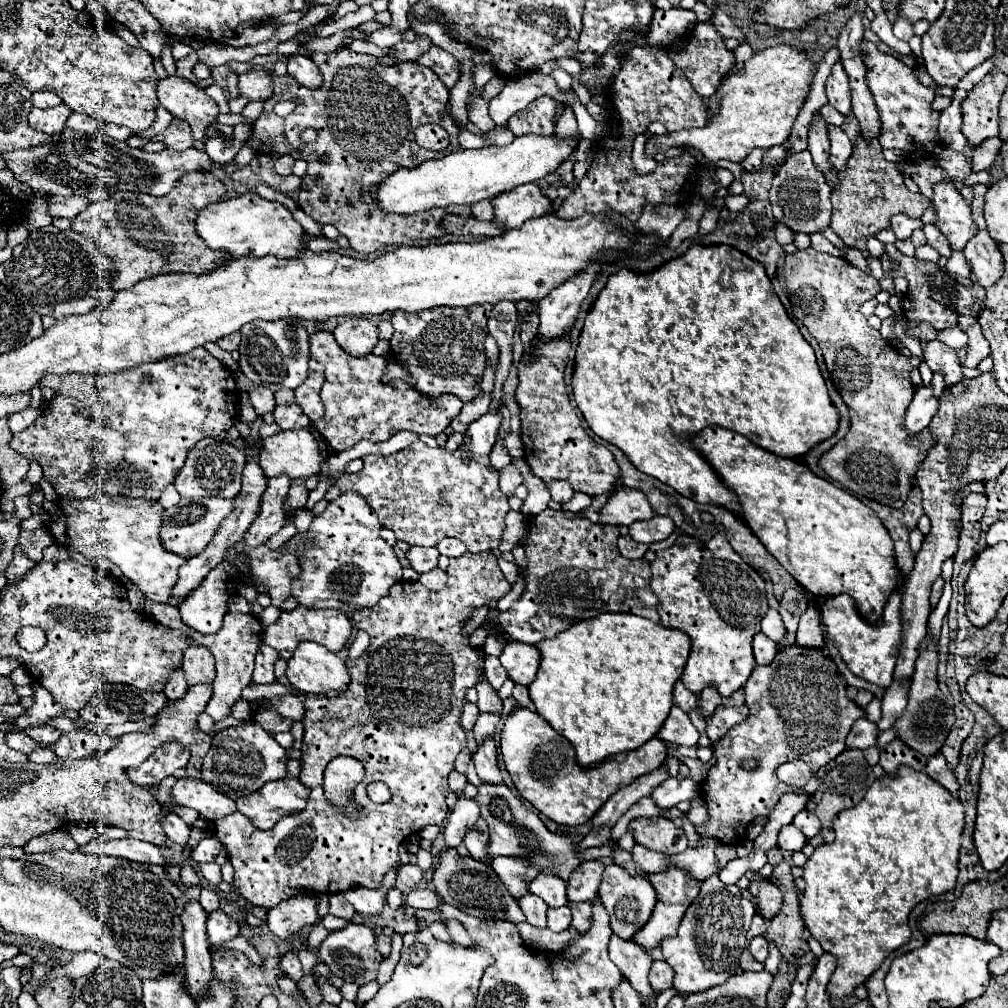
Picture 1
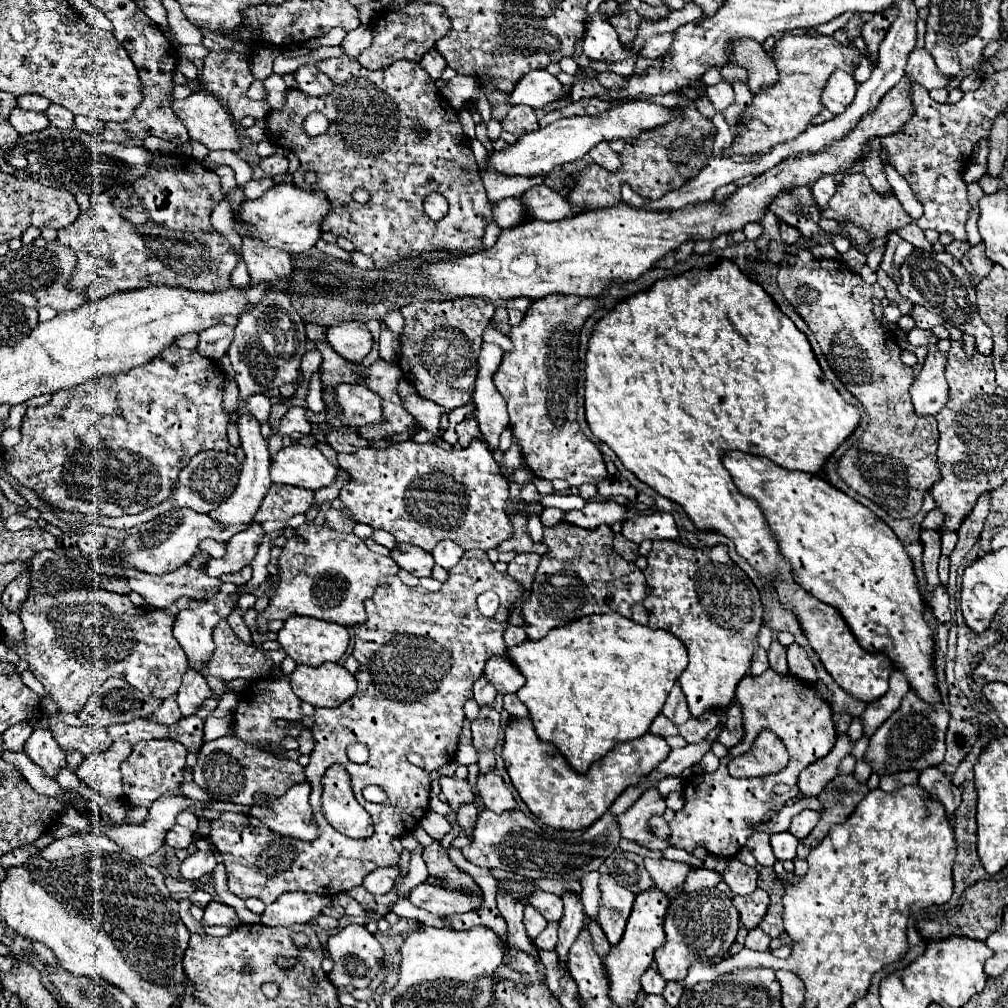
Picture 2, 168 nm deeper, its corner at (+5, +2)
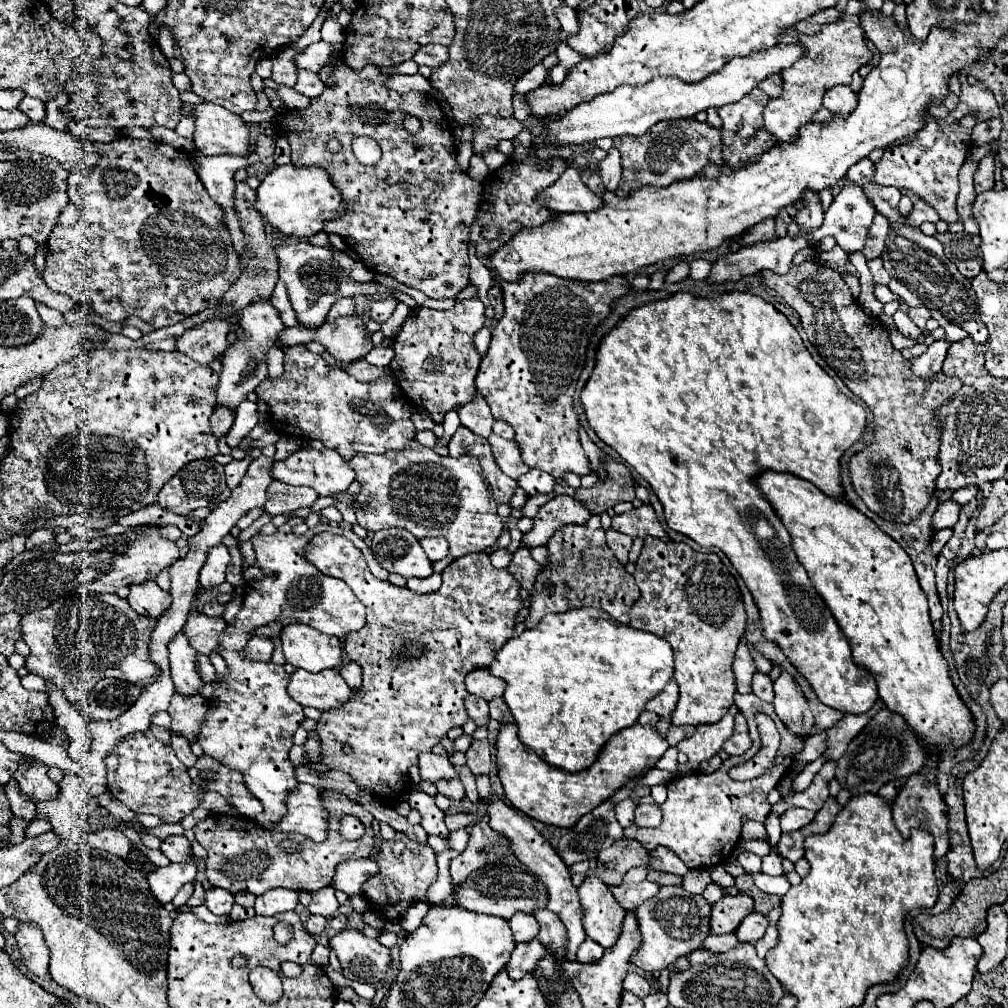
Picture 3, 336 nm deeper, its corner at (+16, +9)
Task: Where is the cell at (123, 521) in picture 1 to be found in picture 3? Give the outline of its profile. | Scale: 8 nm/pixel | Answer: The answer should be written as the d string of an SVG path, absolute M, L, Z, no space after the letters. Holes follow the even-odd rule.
M144 581L144 583L138 583L138 585L130 587L128 603L140 615L158 619L160 613L164 613L170 607L172 597L170 597L168 591L158 587L156 581Z

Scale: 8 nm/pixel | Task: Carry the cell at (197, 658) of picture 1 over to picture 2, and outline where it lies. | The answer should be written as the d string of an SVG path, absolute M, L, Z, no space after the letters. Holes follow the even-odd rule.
M189 670L183 676L183 684L181 684L179 692L177 692L177 704L181 708L183 718L193 716L201 708L203 700L207 700L209 696L213 696L213 694L211 694L203 674L197 674L195 670Z

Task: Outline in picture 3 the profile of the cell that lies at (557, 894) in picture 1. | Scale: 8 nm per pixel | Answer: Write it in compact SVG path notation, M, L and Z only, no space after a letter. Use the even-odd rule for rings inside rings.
M536 909L534 917L540 925L540 933L538 939L546 945L546 947L556 947L560 959L564 957L564 925L560 923L558 915L548 911L548 909Z

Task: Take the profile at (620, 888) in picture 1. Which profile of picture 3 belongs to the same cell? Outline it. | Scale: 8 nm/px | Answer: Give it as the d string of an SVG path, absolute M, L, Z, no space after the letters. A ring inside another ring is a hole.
M594 875L584 879L584 883L578 887L578 895L584 907L582 923L586 935L600 943L604 949L612 947L620 935L624 909L610 893L610 889Z

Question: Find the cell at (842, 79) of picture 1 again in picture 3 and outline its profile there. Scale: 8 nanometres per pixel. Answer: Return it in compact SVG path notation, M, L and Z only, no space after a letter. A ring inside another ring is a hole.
M836 85L832 89L828 89L824 93L824 101L822 105L832 111L832 113L840 113L840 115L848 115L850 111L854 111L856 107L856 95L850 87L846 85Z

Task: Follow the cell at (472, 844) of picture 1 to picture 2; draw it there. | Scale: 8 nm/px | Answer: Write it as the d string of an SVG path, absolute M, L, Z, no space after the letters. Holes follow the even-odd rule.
M469 802L465 806L459 806L459 810L457 810L457 822L459 822L459 826L463 830L467 830L467 832L473 830L473 826L477 822L477 814L479 814L477 802Z

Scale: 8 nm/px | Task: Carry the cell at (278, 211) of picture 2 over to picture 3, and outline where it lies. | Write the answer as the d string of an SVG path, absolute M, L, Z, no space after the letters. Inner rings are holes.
M282 165L272 169L264 181L260 183L260 187L256 189L256 209L262 215L262 219L266 223L270 223L276 231L284 233L284 235L292 235L292 237L310 237L318 231L322 231L322 225L326 219L338 219L344 213L344 203L342 203L342 193L332 185L332 181L328 179L328 173L320 167L292 167L292 165Z

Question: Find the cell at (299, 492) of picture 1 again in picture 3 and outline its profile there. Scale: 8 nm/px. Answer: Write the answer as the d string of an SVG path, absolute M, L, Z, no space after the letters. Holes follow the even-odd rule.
M272 479L272 483L266 489L266 505L262 509L270 515L284 515L300 507L310 507L316 501L316 497L316 491L308 487L294 487L278 479Z

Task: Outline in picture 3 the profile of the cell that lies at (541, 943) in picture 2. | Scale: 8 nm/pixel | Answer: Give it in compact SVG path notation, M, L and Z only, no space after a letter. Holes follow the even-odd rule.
M534 937L532 941L526 941L526 943L518 943L506 965L512 979L520 979L522 975L534 971L536 959L540 959L540 955L544 955L544 951L546 951L546 947L538 941L538 937Z

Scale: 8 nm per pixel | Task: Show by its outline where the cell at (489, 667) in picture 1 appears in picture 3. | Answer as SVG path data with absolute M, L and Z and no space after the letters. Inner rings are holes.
M466 695L466 699L464 699L464 703L466 703L466 711L468 711L468 715L476 721L476 725L484 725L484 723L488 723L488 703L484 701L484 699L480 699L478 695Z

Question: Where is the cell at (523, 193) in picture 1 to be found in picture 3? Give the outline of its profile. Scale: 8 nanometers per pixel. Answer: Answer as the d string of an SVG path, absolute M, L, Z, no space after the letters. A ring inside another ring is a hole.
M566 167L560 179L538 193L538 203L554 213L576 213L576 211L594 211L602 207L602 199L596 197L578 175L578 169Z

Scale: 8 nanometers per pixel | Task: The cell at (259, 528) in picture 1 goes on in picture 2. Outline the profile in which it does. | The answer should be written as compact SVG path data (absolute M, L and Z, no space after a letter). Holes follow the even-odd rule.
M249 524L249 528L245 532L235 534L227 542L227 546L225 546L227 552L223 558L219 558L219 560L211 558L209 560L205 572L209 576L221 578L223 574L233 574L233 572L239 572L241 568L249 566L257 554L257 542L261 536L263 536L261 524Z

